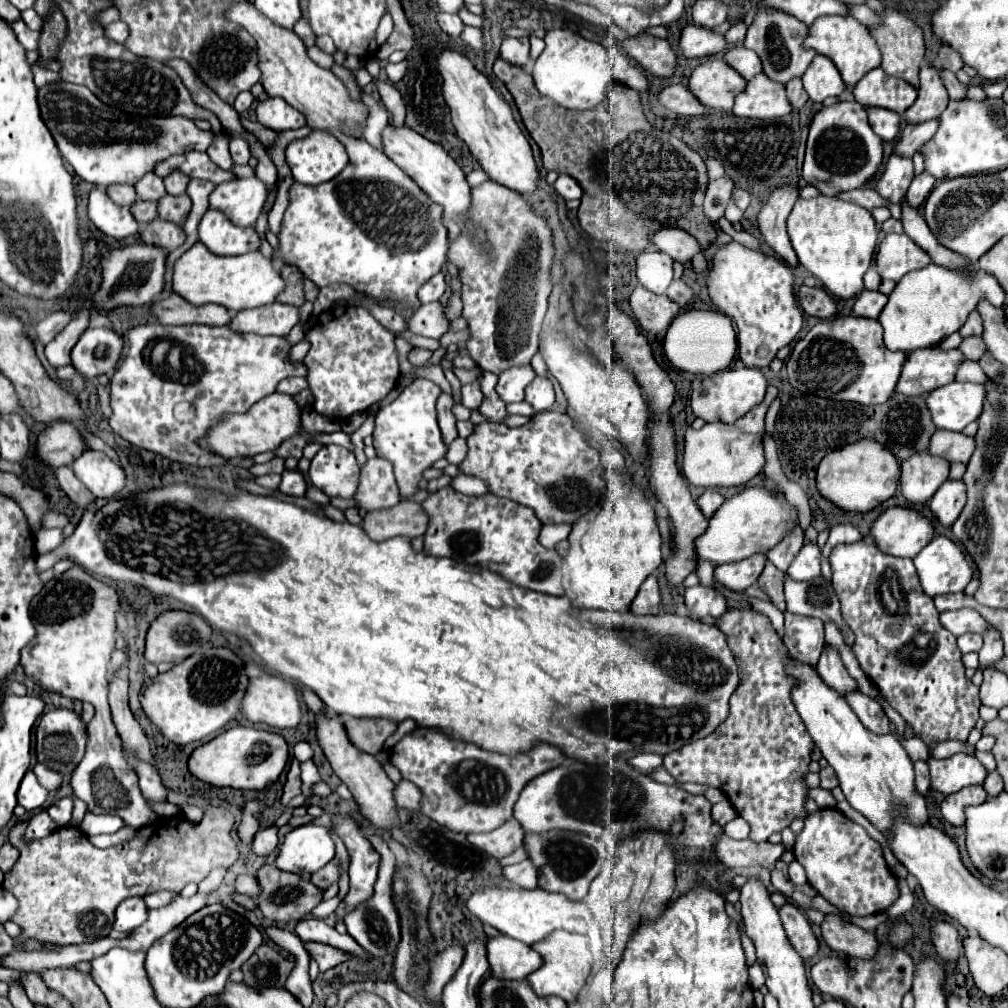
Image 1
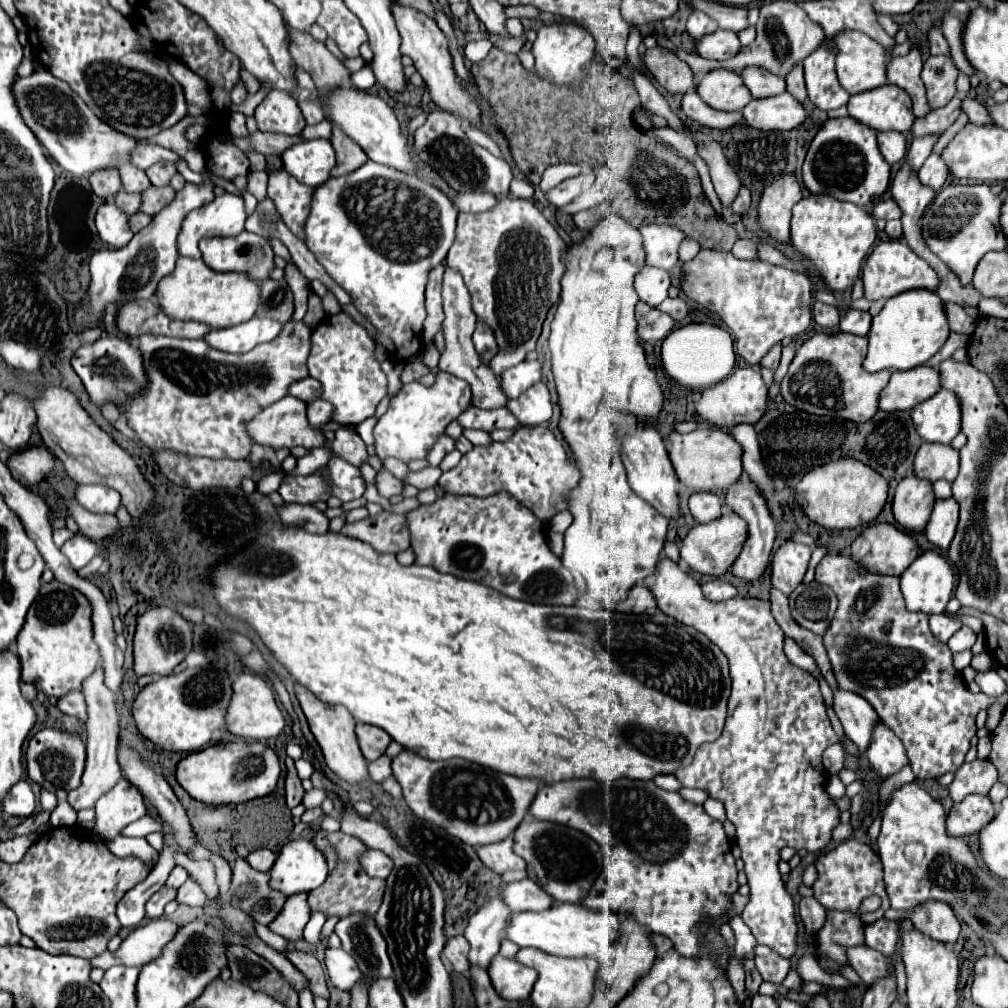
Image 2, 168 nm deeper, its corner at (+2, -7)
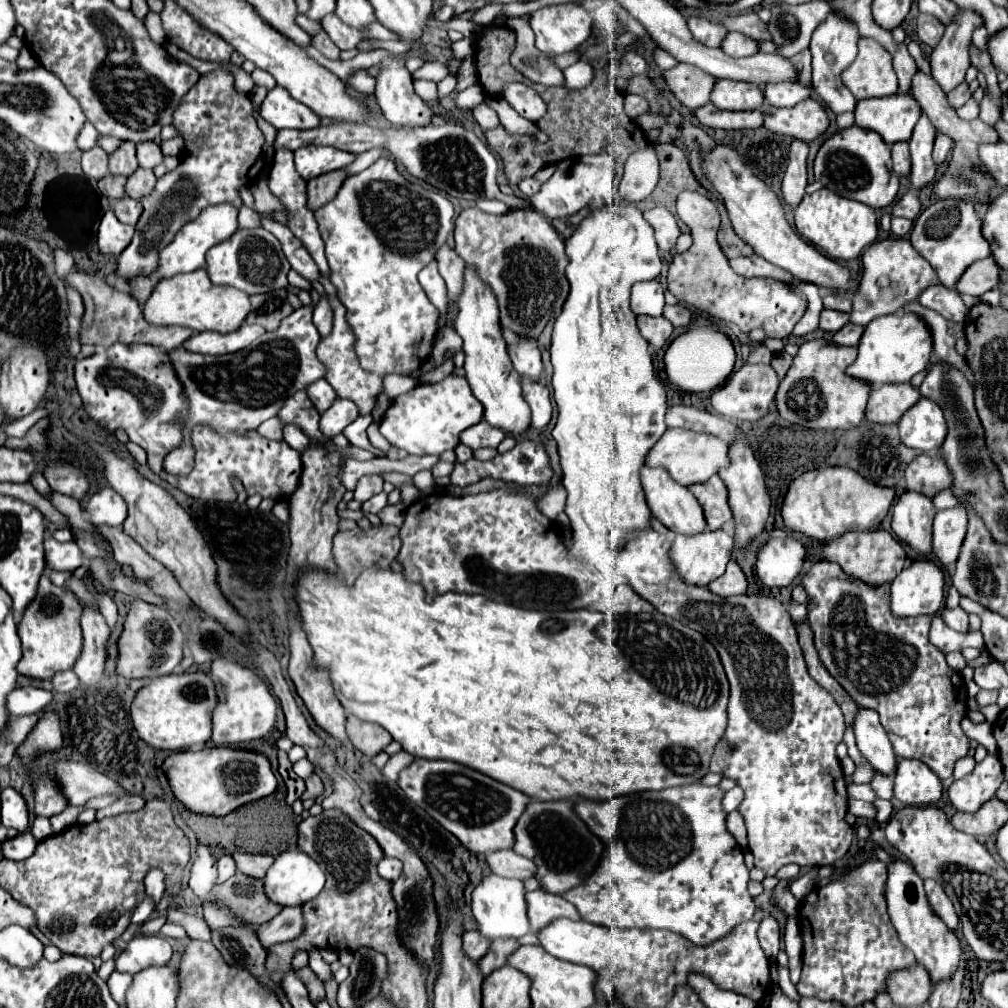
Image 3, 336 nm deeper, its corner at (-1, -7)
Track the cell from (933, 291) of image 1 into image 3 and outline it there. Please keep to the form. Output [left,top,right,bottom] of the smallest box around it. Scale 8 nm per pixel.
[847,313,933,387]

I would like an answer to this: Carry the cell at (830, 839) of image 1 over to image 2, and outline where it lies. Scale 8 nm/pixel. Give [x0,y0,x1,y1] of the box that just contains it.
[812,839,890,923]

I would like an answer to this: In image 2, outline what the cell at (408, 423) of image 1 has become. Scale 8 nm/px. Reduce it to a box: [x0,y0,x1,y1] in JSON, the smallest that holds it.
[374,371,472,463]

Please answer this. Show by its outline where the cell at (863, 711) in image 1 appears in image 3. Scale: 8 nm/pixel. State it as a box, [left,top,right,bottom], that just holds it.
[893,757,943,805]

